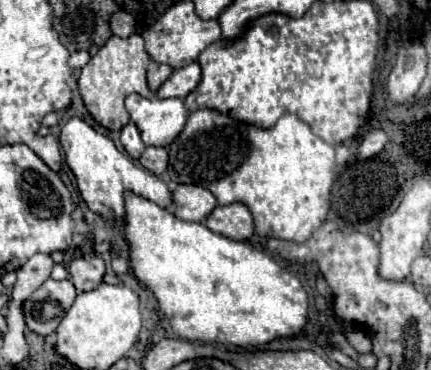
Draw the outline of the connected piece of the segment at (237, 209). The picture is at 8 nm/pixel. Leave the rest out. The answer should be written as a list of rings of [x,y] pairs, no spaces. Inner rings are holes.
[[[233,202],[227,206],[215,206],[205,220],[207,228],[227,236],[231,240],[247,240],[253,236],[253,218],[245,204]]]

